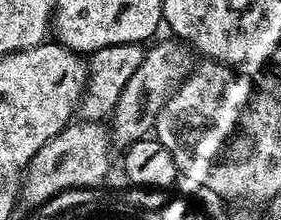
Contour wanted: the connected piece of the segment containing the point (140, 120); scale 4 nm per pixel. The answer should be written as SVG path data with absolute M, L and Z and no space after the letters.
M158 39L152 45L154 48L150 47L146 51L143 62L139 62L139 70L135 70L131 78L127 78L127 86L123 86L119 102L115 102L115 110L111 117L111 140L116 147L118 144L118 149L124 150L136 140L146 139L154 131L159 110L163 110L171 93L195 67L194 49L183 40L168 39Z

